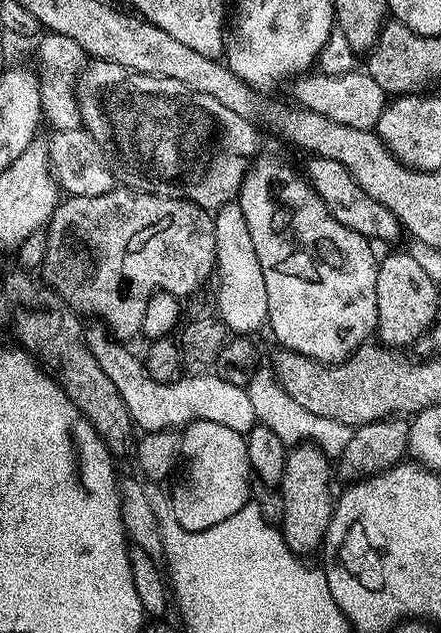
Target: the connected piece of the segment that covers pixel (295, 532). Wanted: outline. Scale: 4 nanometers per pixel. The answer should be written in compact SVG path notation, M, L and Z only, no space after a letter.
M315 444L293 445L286 456L286 468L282 472L279 491L285 505L282 533L289 548L301 556L311 550L319 551L330 528L334 490L332 494L334 466L330 458Z

